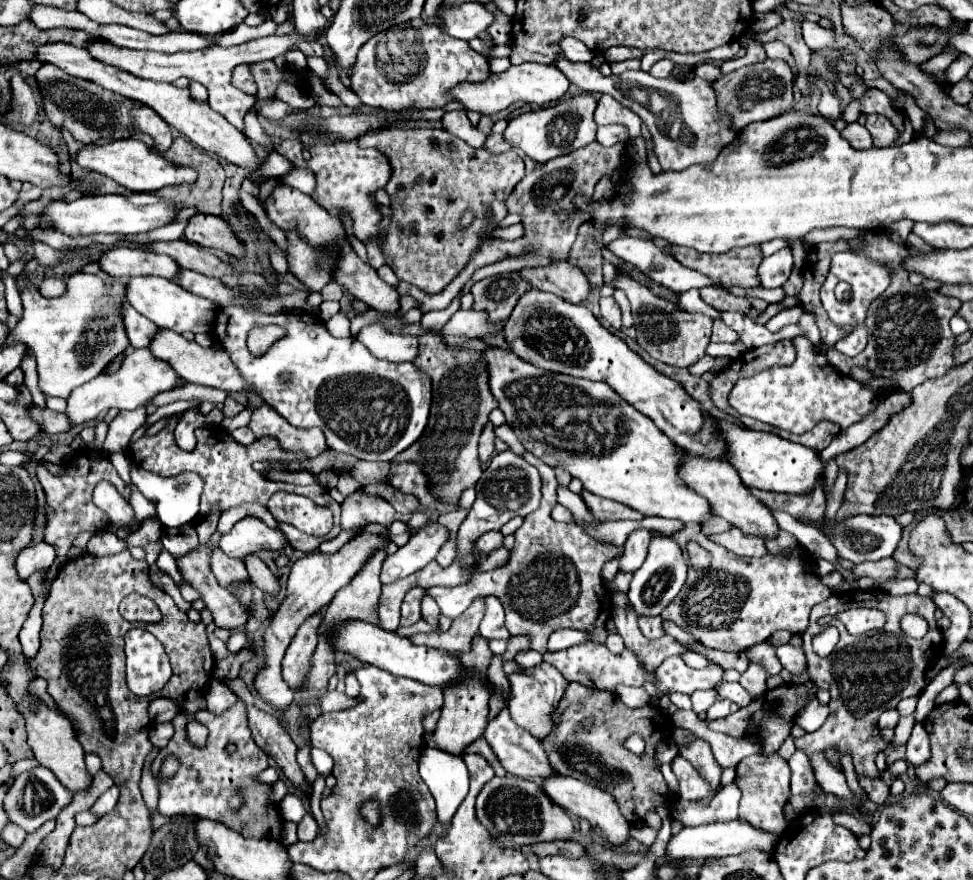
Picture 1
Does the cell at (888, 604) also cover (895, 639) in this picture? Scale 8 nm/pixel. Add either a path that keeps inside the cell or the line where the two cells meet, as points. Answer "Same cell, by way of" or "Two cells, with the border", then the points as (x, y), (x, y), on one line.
Same cell, by way of (893, 620)

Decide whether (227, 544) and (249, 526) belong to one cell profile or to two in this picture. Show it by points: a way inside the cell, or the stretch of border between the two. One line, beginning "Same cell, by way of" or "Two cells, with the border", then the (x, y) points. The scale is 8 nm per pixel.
Same cell, by way of (239, 539)

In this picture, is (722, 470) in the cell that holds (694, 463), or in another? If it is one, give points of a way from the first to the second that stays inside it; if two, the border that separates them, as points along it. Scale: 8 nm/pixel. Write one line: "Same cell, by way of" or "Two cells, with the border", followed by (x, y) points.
Same cell, by way of (708, 468)

